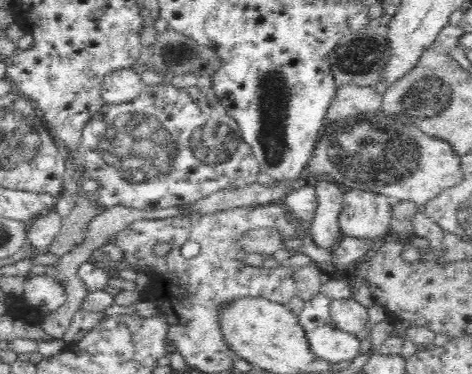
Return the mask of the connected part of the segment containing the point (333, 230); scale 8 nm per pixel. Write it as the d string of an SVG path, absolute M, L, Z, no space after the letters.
M312 180L317 206L310 224L311 238L317 246L330 249L341 238L337 220L344 202L346 188L336 182Z

